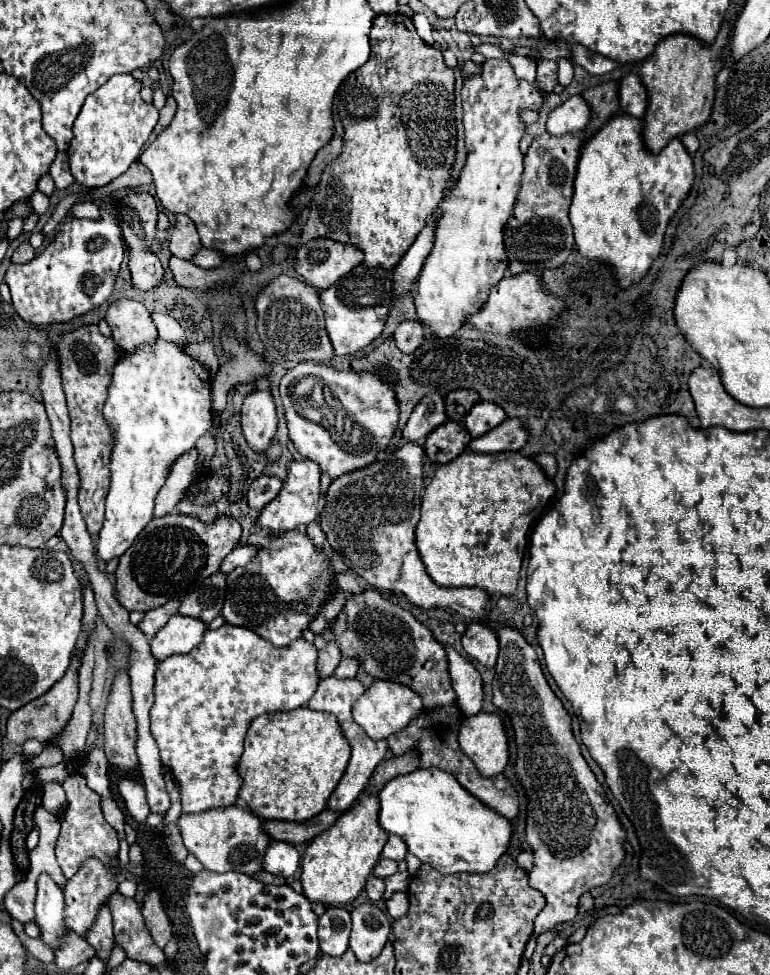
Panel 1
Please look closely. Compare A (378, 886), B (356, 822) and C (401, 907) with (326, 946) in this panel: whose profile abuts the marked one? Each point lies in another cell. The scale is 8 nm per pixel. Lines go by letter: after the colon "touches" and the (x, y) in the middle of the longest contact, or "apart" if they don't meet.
A: apart
B: touches (338, 905)
C: apart

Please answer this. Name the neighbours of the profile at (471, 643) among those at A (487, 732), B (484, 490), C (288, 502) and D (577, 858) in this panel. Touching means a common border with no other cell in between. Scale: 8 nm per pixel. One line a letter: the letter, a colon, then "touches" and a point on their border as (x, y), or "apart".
A: apart
B: apart
C: apart
D: touches (498, 647)

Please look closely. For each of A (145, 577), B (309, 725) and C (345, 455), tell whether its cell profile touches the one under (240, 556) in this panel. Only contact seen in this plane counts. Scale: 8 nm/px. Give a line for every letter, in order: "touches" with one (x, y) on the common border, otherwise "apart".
A: touches (226, 556)
B: apart
C: apart

